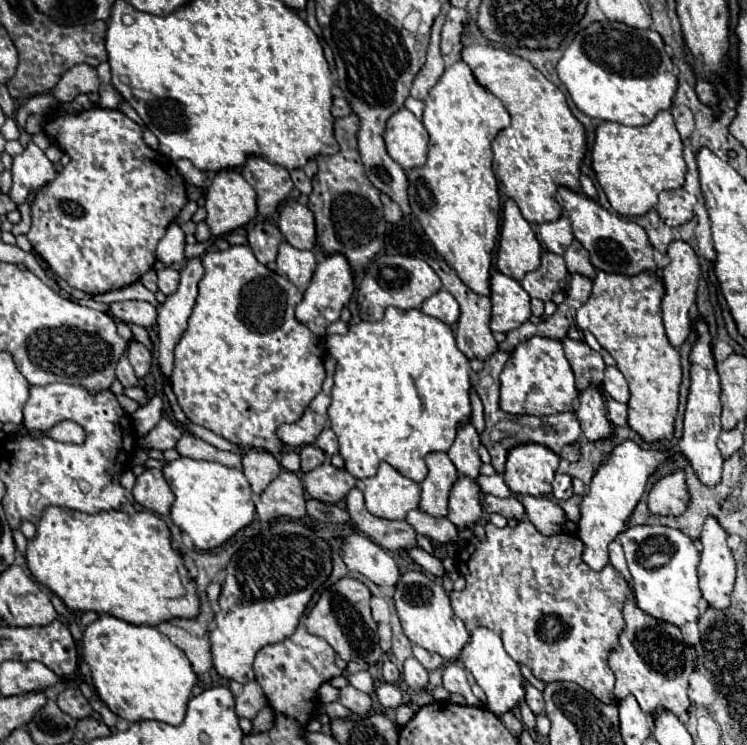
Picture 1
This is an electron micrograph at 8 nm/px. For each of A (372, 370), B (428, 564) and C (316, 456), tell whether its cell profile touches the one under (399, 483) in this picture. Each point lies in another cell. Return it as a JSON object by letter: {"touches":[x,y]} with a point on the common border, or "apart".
{"A":{"touches":[394,468]},"B":"apart","C":"apart"}

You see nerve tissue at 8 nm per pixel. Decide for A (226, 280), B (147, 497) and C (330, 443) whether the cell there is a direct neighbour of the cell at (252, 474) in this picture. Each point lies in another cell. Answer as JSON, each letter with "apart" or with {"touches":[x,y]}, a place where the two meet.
{"A":{"touches":[263,449]},"B":"apart","C":"apart"}

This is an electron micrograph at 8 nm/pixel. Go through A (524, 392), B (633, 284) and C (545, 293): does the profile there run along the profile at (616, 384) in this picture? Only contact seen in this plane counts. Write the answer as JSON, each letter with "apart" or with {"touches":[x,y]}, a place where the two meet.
{"A":"apart","B":{"touches":[626,382]},"C":"apart"}

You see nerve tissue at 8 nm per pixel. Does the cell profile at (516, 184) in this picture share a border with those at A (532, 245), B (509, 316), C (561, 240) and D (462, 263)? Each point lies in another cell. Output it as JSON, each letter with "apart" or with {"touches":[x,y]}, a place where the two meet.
{"A":{"touches":[520,210]},"B":"apart","C":{"touches":[550,220]},"D":{"touches":[501,130]}}

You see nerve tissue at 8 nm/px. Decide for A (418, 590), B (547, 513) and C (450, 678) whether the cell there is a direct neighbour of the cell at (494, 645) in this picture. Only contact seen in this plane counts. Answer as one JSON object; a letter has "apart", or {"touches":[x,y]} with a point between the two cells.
{"A":{"touches":[464,646]},"B":{"touches":[501,641]},"C":{"touches":[462,665]}}

